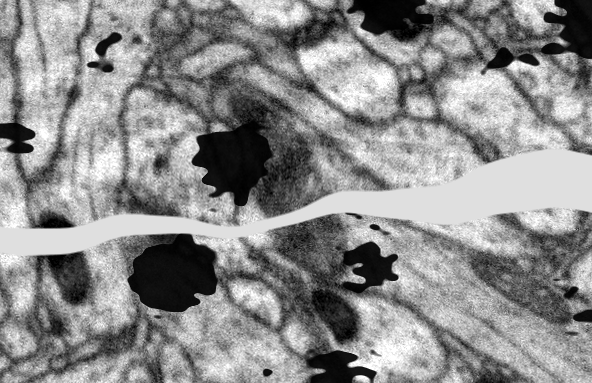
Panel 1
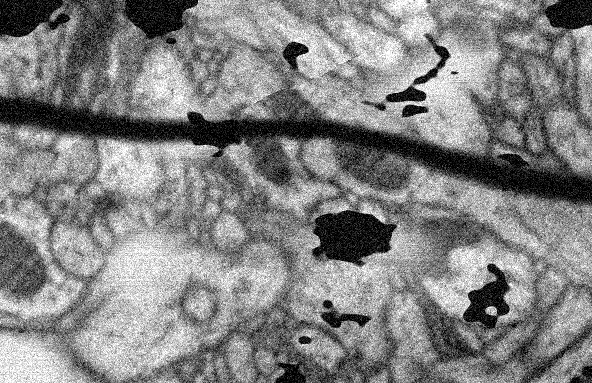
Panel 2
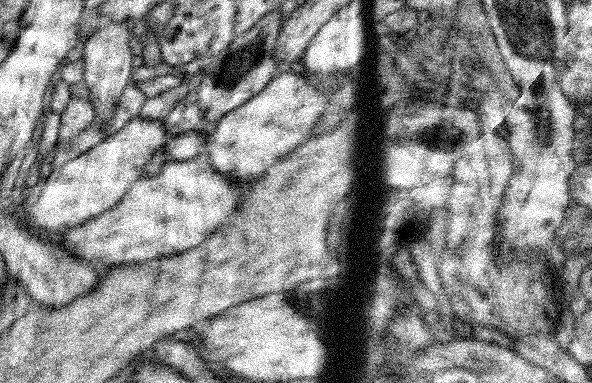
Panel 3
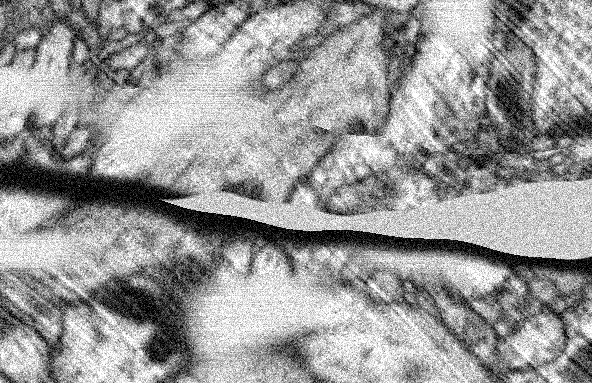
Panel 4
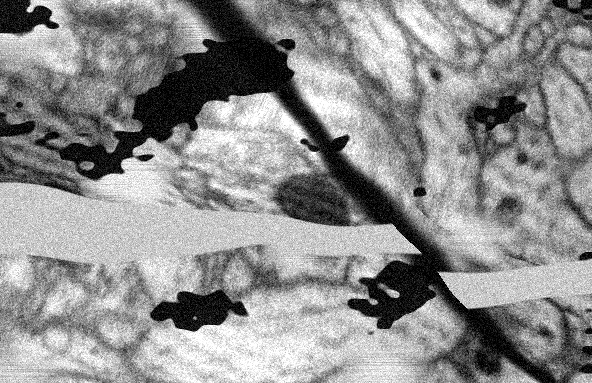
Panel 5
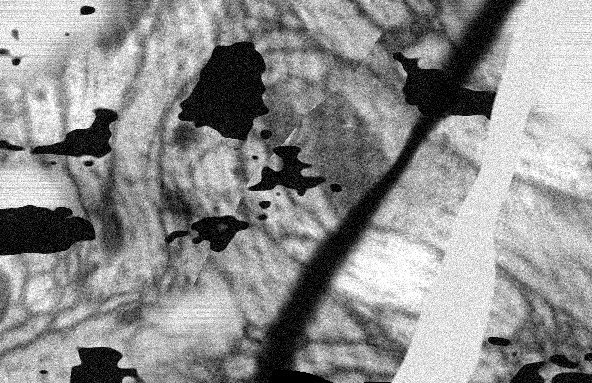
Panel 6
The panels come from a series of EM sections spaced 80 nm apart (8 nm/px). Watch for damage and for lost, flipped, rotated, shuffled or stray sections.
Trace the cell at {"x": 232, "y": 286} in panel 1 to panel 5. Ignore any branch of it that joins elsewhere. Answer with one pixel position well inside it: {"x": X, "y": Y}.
{"x": 369, "y": 268}

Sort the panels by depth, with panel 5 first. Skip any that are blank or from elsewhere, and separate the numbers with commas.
5, 4, 2, 3, 6, 1

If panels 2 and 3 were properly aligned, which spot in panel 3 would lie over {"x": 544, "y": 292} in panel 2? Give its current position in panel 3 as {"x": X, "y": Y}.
{"x": 180, "y": 349}

